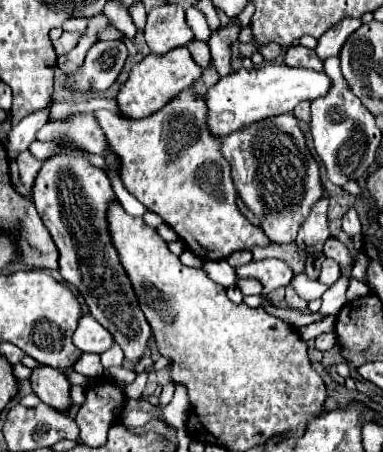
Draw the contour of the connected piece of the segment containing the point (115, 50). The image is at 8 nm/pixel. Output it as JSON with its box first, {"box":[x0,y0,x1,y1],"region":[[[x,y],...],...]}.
{"box":[69,41,127,91],"region":[[[97,41],[85,57],[81,69],[69,75],[69,87],[81,91],[105,91],[121,73],[127,59],[123,41]]]}

